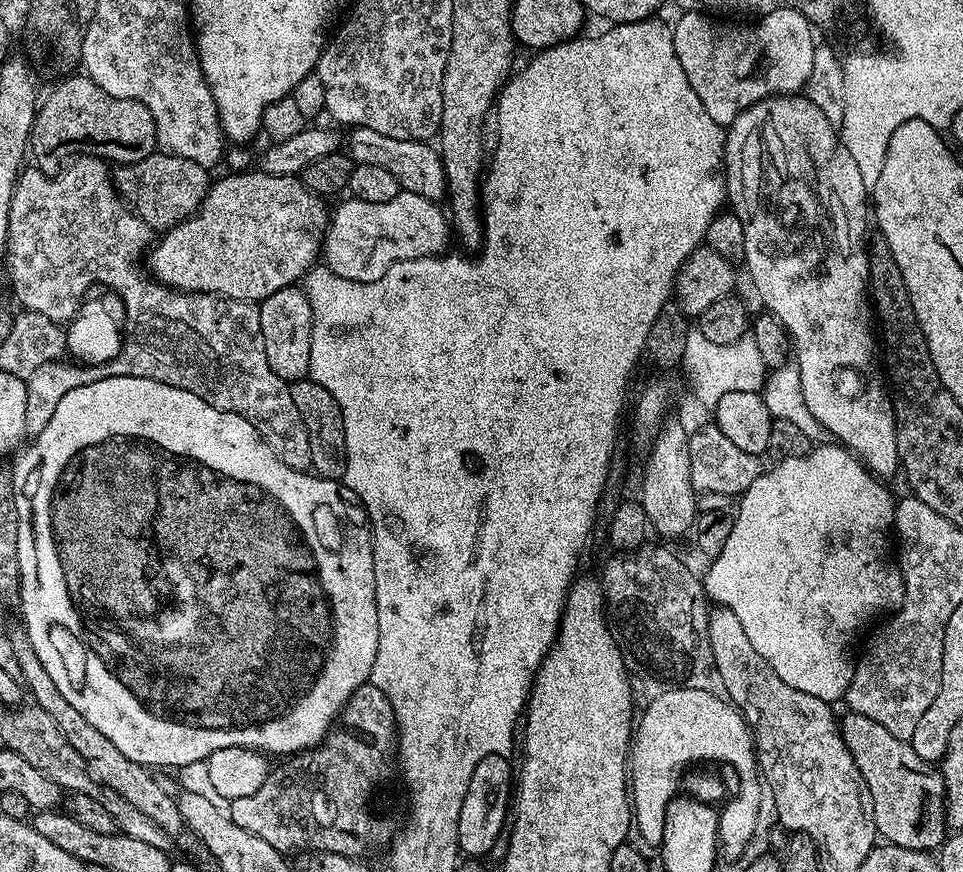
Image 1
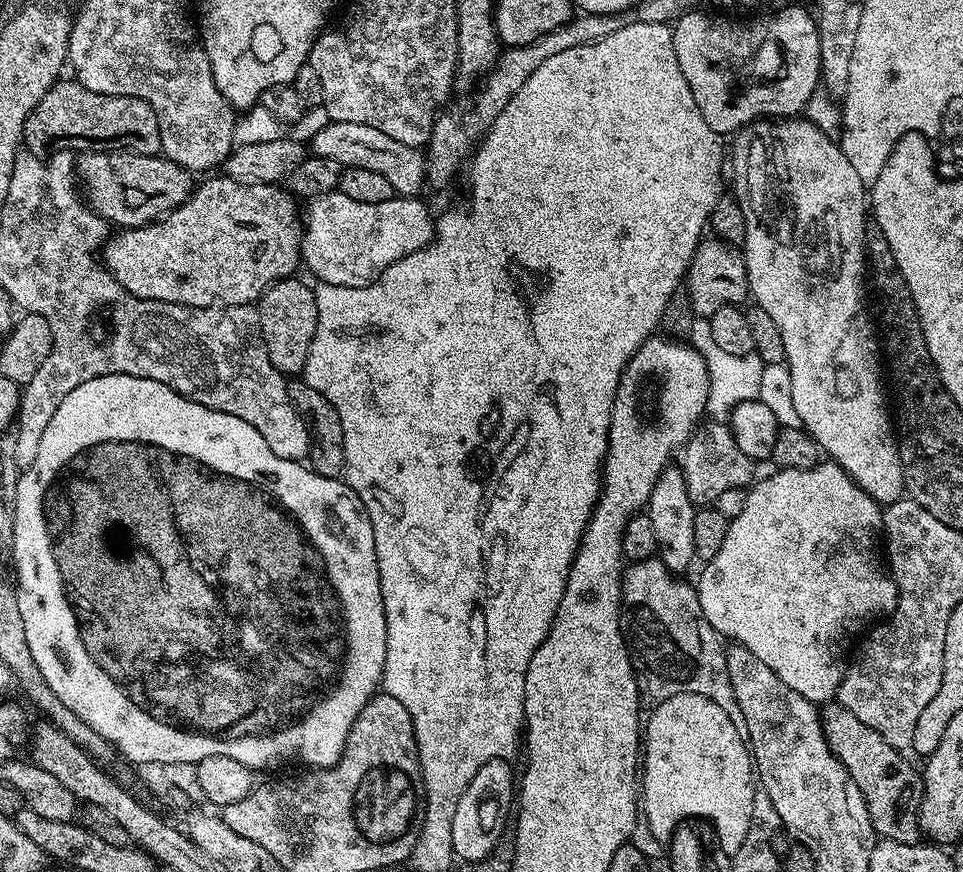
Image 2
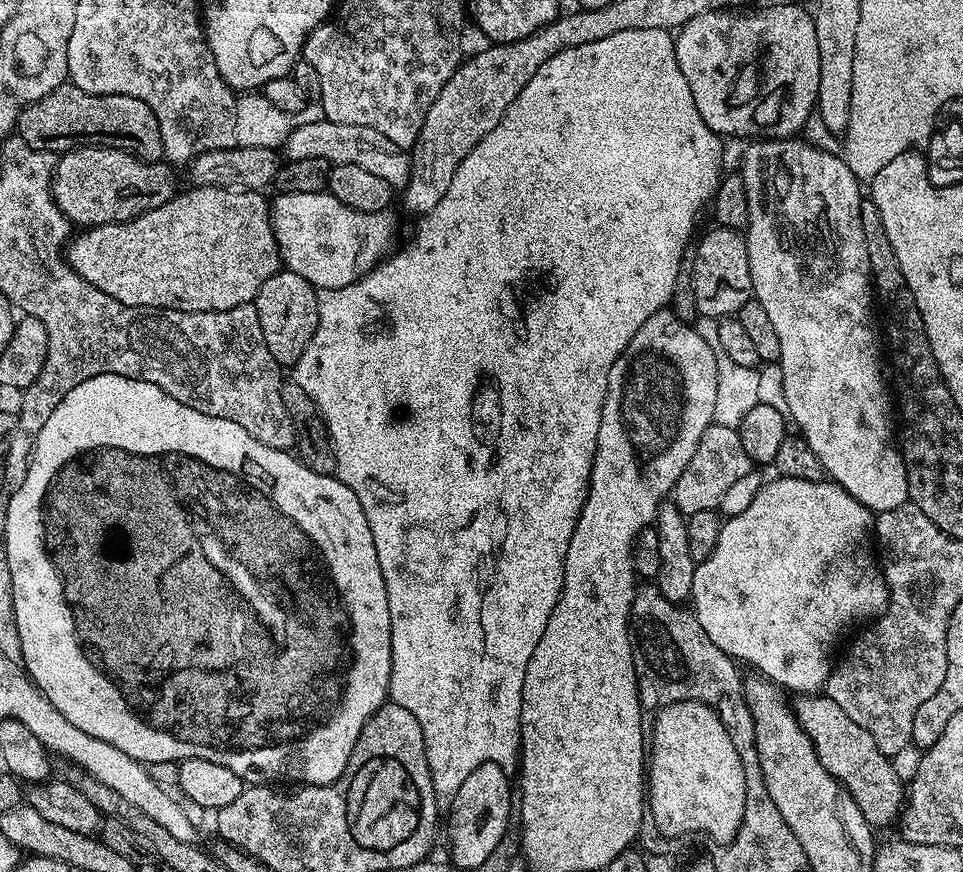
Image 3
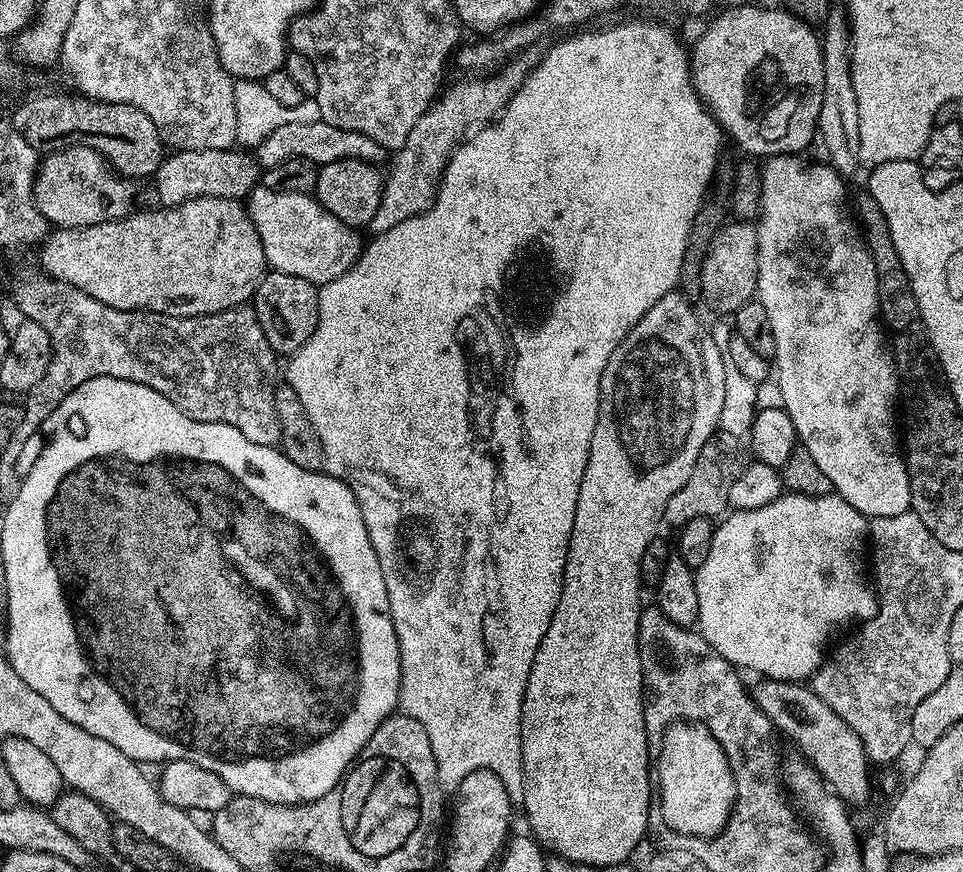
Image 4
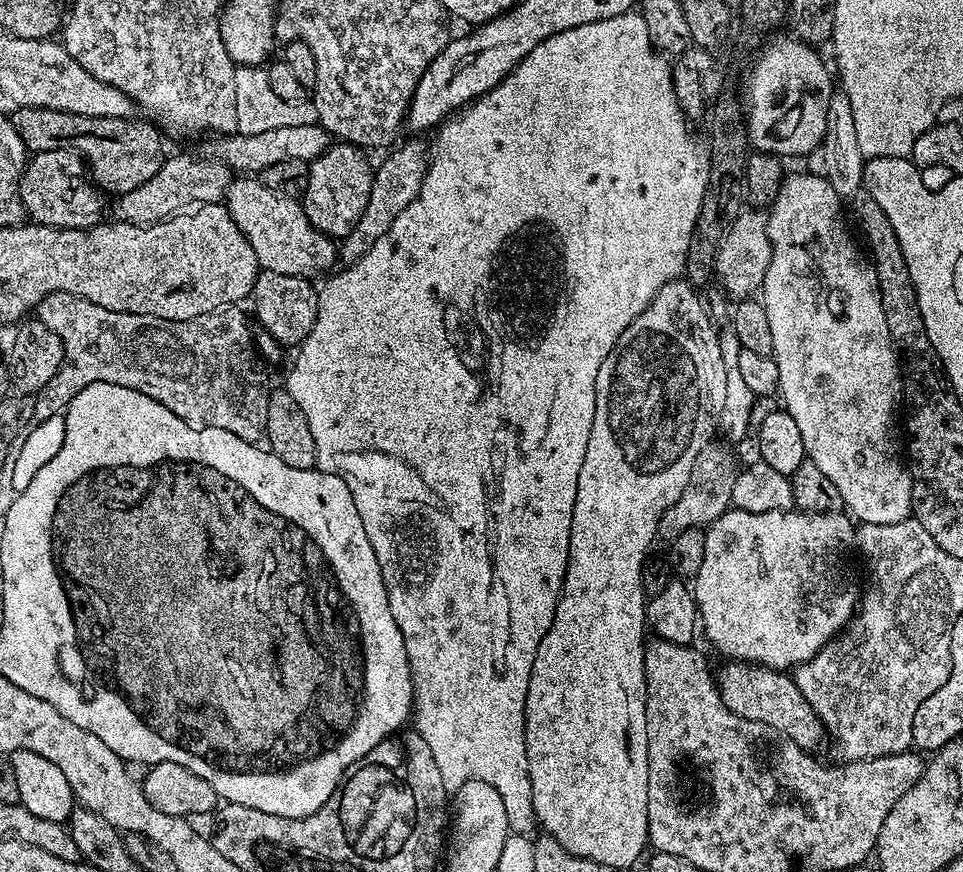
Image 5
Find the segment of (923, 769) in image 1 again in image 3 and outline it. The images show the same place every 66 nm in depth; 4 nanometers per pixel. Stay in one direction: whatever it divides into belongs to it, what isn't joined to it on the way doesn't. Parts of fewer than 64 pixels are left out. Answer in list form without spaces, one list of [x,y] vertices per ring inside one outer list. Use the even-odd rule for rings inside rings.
[[[800,694],[791,701],[796,720],[806,730],[822,766],[848,791],[850,798],[858,802],[858,810],[871,824],[873,829],[880,830],[883,824],[897,819],[906,800],[906,784],[900,781],[891,759],[874,746],[868,730],[862,730],[838,702],[831,700],[827,694]]]

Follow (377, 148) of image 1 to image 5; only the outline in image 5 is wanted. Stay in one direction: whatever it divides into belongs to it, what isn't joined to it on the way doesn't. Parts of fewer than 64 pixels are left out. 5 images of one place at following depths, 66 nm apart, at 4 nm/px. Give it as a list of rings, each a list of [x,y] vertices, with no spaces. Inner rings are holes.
[[[320,123],[302,126],[285,126],[274,130],[263,131],[262,134],[220,134],[205,146],[203,155],[209,160],[217,160],[225,164],[236,174],[259,174],[266,166],[275,166],[278,162],[286,162],[293,158],[313,161],[330,146],[328,131]]]

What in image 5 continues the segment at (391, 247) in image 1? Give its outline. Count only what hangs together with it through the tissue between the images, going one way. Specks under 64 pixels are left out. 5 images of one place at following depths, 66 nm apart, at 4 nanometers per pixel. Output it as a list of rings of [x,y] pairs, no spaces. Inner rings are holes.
[[[236,178],[228,187],[226,207],[246,242],[254,246],[263,271],[316,278],[319,272],[327,273],[327,268],[337,263],[338,248],[333,237],[320,232],[308,221],[303,203],[297,197],[274,194],[274,190],[266,190],[256,178]]]

